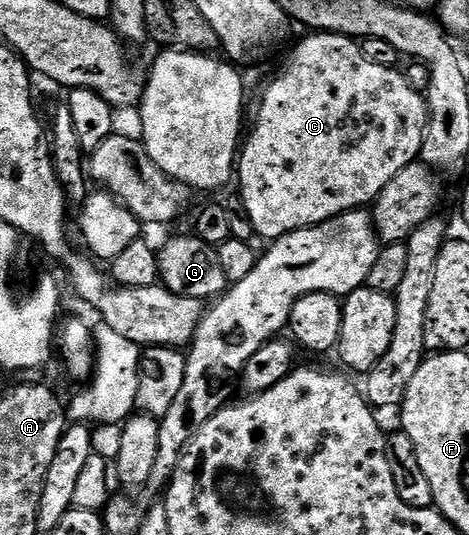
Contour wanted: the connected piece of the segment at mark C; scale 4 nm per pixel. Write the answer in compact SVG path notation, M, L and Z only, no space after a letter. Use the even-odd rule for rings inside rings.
M322 31L312 32L311 37L304 41L299 41L295 45L295 50L291 53L291 58L287 61L287 66L272 79L267 85L267 90L263 93L263 98L259 101L259 110L255 113L255 126L251 129L251 134L246 134L241 145L241 152L237 157L237 185L239 181L239 197L241 208L251 220L251 228L256 234L259 233L266 239L278 239L287 233L292 233L298 229L308 229L314 225L325 223L337 215L347 213L351 209L361 209L370 206L378 197L380 191L389 183L393 172L391 165L391 125L399 121L399 117L407 117L407 153L408 158L418 158L423 142L423 132L427 126L427 102L424 94L419 93L410 85L403 81L399 85L399 69L395 67L381 67L377 63L369 63L363 54L363 46L358 40L346 37L344 33L326 34ZM399 89L407 97L399 97Z

